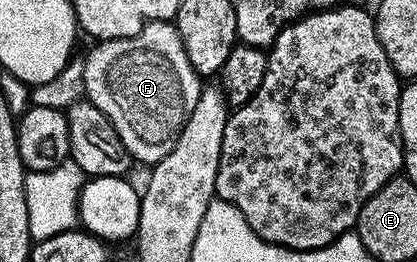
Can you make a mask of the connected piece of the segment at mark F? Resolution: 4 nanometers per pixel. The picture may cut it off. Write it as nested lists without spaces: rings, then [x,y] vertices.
[[[154,19],[135,37],[103,39],[93,46],[84,56],[84,98],[115,125],[130,158],[152,167],[172,151],[203,88],[202,76],[187,61],[177,24]]]

